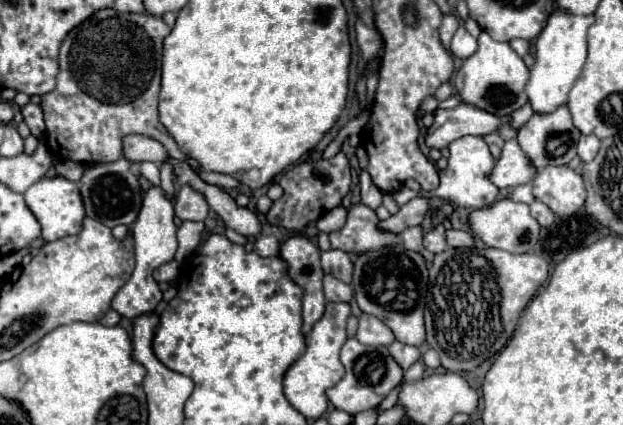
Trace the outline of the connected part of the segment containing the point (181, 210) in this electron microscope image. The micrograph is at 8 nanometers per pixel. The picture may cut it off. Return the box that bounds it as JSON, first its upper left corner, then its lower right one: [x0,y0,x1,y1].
[175,185,207,221]

